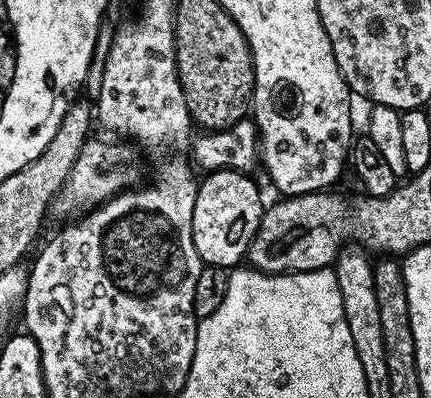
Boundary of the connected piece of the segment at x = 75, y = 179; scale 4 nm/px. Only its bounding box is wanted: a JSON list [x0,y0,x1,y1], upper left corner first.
[51,137,144,220]

